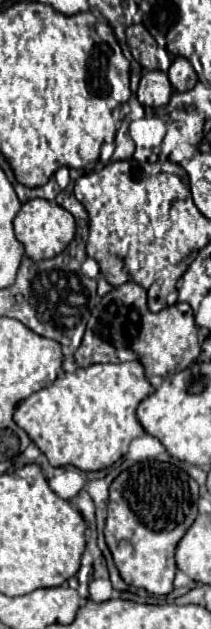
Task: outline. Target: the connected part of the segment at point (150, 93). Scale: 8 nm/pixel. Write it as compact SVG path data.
M153 70L153 72L145 72L141 76L137 98L143 106L149 106L149 108L165 106L169 102L171 94L173 94L173 88L171 88L171 82L165 72Z

